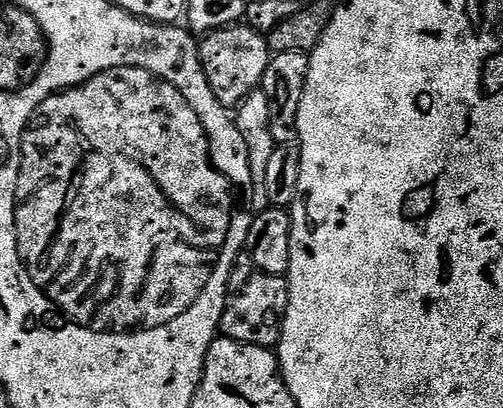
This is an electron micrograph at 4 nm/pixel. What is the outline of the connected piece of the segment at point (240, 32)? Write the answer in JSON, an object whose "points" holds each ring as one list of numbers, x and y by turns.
{"points":[[247,24,227,26,213,34,203,35,199,48,200,63,206,72,206,80,210,80,214,96,218,96,224,106,239,107,245,96,263,83,270,51,267,37,260,31,250,28]]}

